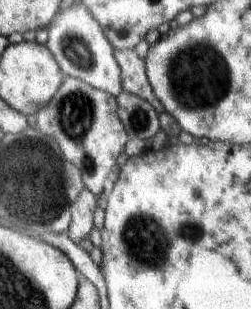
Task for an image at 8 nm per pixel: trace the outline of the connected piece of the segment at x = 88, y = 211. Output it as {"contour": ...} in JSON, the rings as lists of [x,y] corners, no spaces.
{"contour":[[[86,187],[78,194],[78,199],[72,202],[71,222],[66,234],[75,244],[89,238],[90,231],[95,227],[94,210],[101,203],[102,200]]]}

